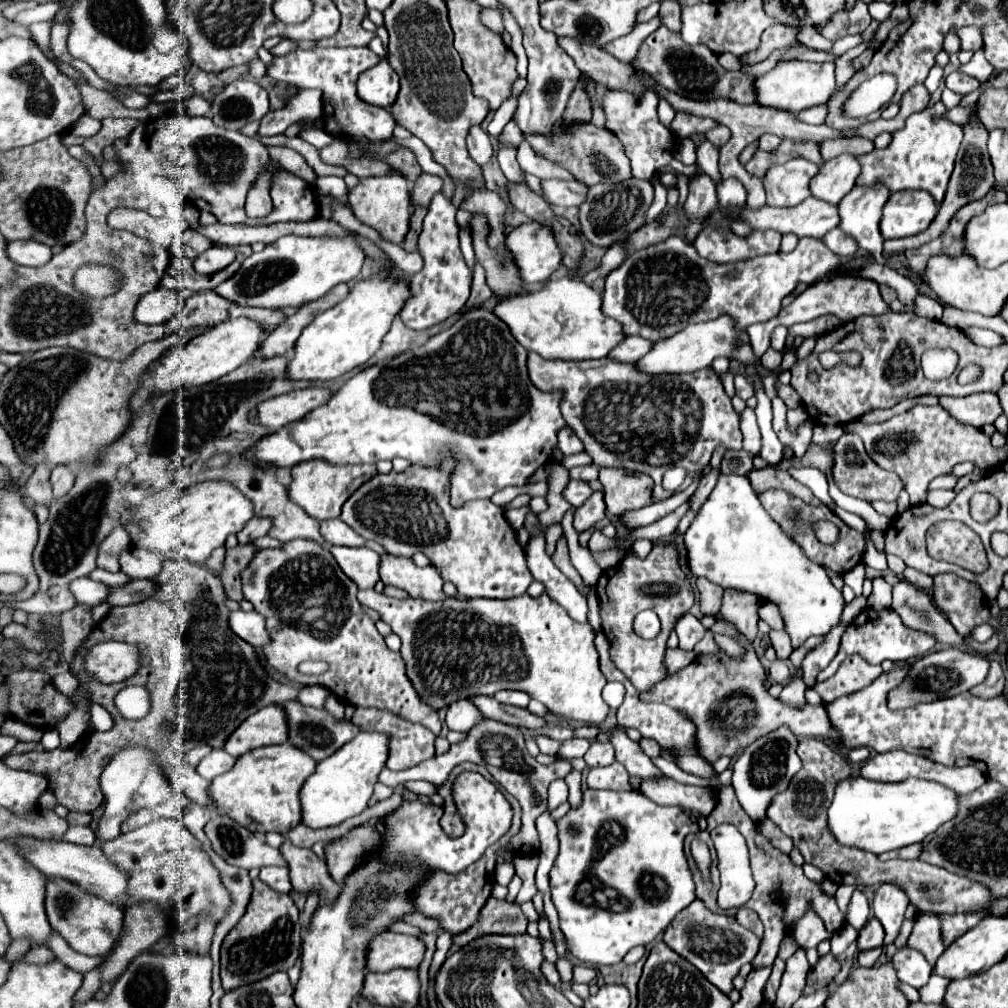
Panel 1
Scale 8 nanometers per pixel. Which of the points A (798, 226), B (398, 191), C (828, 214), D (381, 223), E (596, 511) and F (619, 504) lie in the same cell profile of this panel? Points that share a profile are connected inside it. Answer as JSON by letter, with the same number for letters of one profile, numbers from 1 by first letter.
{"A":1,"B":2,"C":1,"D":2,"E":3,"F":4}

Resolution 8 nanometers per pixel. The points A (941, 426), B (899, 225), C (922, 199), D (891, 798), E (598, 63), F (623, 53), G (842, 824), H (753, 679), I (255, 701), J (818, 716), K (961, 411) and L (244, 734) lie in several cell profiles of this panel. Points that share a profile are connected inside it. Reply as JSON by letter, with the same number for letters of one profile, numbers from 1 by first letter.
{"A":1,"B":2,"C":2,"D":3,"E":4,"F":5,"G":3,"H":6,"I":7,"J":6,"K":8,"L":9}

